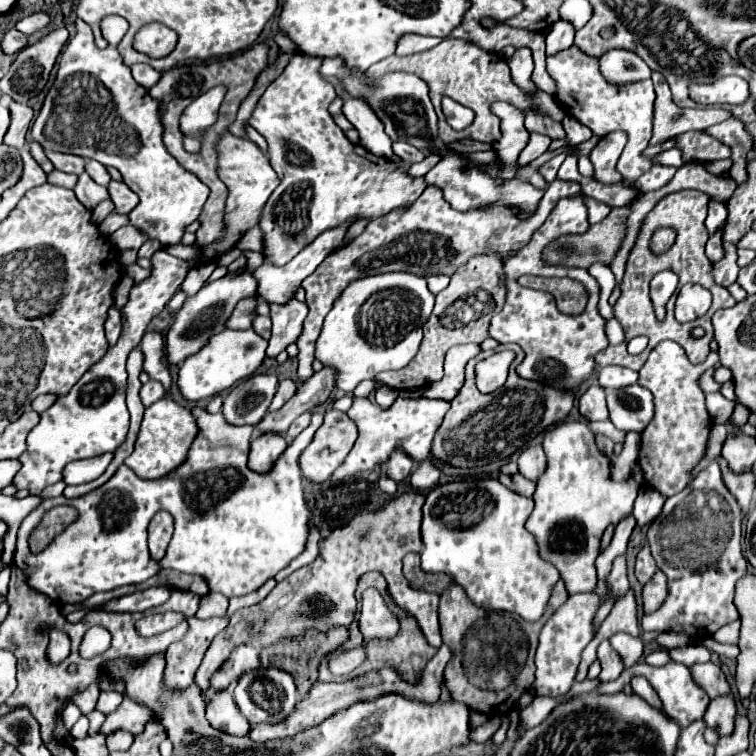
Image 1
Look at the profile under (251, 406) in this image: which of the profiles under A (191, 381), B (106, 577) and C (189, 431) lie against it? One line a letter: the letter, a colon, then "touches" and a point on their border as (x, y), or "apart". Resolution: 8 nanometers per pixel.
A: touches (238, 382)
B: touches (235, 424)
C: apart

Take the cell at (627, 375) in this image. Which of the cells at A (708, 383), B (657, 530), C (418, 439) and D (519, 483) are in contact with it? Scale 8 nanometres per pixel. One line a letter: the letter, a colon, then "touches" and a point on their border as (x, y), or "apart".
A: apart
B: apart
C: apart
D: apart

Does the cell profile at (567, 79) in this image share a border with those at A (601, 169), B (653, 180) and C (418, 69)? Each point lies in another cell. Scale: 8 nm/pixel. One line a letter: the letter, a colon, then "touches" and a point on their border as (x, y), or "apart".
A: touches (622, 150)
B: touches (643, 174)
C: touches (560, 105)

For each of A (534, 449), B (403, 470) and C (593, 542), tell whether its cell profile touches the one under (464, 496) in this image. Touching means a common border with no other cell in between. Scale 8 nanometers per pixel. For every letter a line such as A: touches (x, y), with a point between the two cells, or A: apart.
A: apart
B: apart
C: touches (537, 541)

